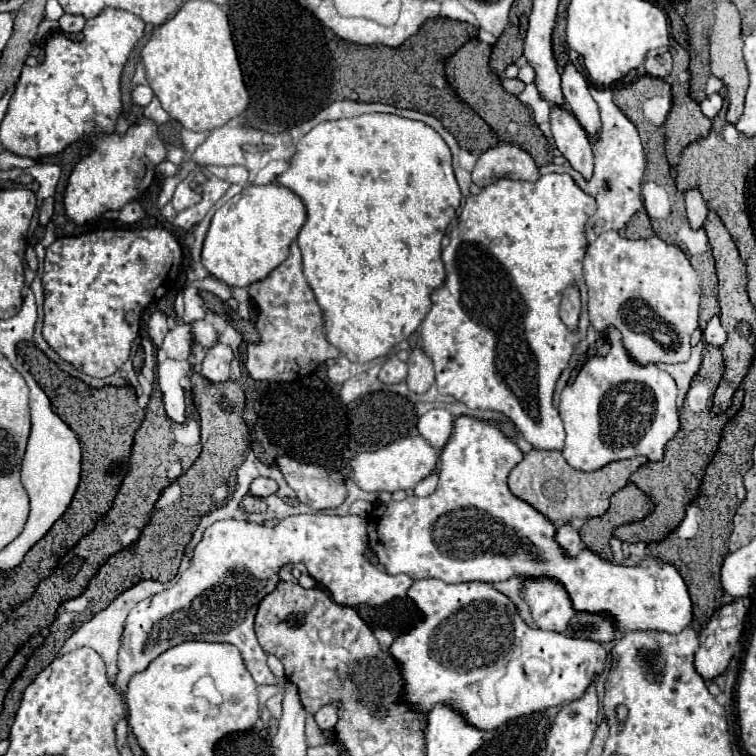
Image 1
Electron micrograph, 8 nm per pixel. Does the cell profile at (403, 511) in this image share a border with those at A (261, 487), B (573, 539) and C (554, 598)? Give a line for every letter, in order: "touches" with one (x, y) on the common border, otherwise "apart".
A: apart
B: touches (563, 547)
C: touches (558, 583)

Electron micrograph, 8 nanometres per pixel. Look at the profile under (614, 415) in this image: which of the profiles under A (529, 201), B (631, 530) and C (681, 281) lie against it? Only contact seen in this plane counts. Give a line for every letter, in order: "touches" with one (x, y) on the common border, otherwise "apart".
A: touches (563, 428)
B: touches (668, 440)
C: touches (626, 348)

